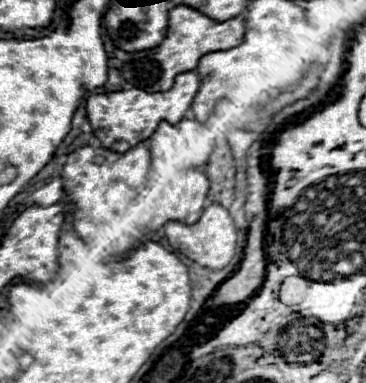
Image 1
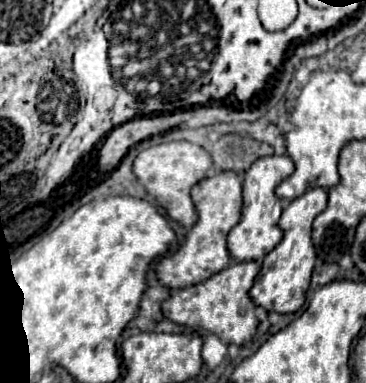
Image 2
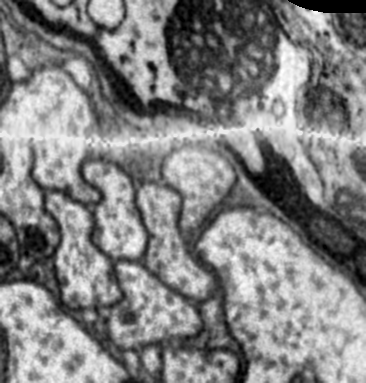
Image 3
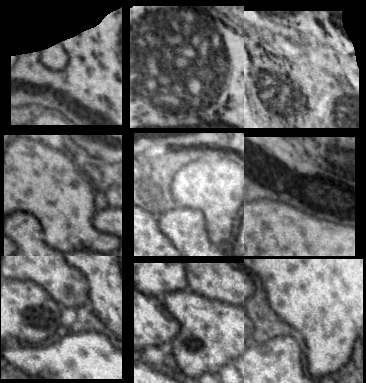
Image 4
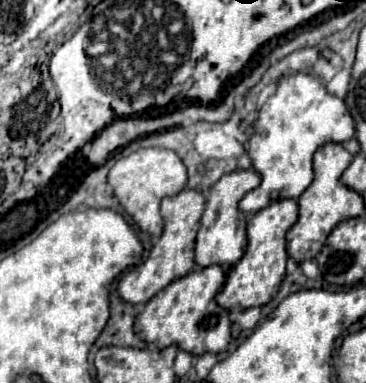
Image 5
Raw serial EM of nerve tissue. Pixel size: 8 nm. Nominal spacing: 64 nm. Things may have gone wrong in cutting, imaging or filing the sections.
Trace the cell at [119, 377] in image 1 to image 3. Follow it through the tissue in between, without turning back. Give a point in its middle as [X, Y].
[288, 309]

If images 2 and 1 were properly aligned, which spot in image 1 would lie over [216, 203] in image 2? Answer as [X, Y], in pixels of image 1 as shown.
[183, 201]

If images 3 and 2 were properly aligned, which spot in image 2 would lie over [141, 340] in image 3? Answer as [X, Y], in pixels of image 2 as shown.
[224, 334]

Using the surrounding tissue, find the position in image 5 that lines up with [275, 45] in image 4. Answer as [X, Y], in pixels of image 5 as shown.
[22, 63]

